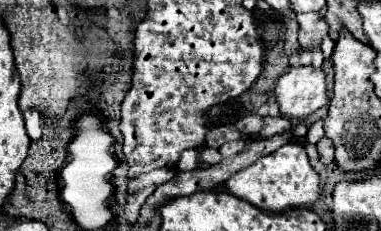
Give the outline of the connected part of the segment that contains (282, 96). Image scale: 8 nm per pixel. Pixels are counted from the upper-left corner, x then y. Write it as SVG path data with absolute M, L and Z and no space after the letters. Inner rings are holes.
M297 66L275 84L277 104L283 116L307 118L329 102L325 72L313 66Z

